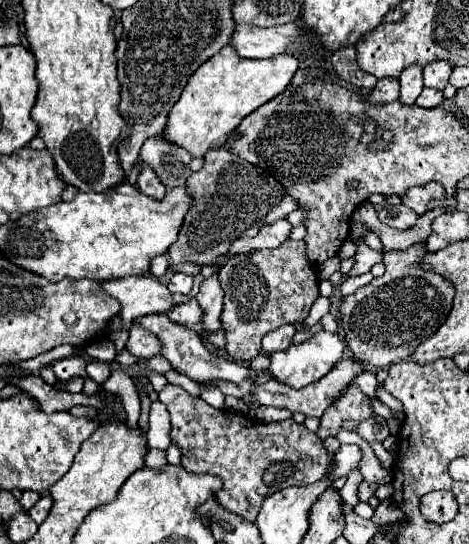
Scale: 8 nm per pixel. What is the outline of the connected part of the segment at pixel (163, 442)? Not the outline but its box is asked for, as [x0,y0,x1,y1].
[148,400,170,449]

